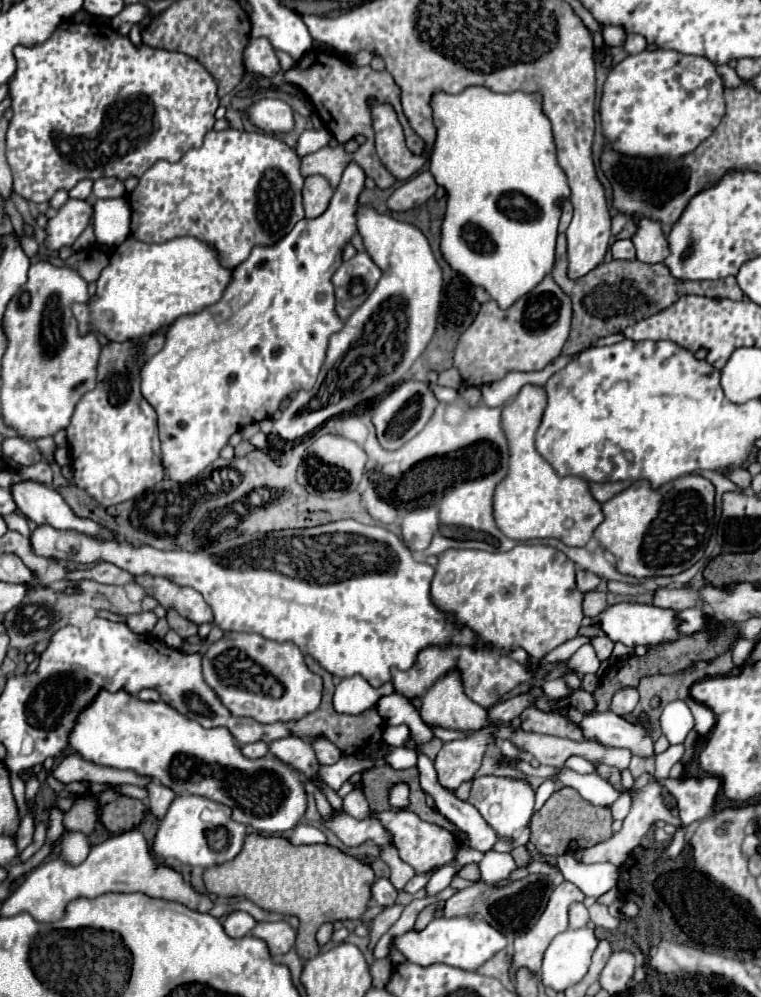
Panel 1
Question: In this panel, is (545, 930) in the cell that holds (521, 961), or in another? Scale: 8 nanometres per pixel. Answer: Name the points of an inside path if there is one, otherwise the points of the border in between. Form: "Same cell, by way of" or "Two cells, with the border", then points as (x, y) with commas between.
Same cell, by way of (537, 946)

